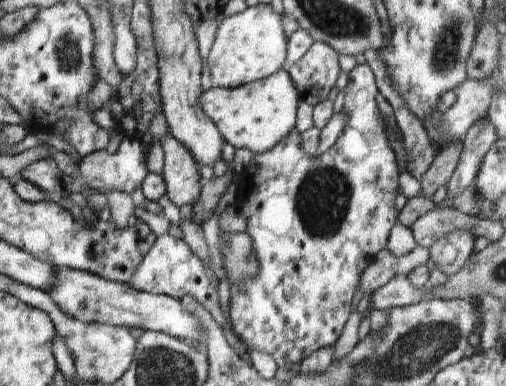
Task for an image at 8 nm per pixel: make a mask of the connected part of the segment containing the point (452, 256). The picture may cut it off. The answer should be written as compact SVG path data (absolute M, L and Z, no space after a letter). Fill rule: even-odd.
M452 230L429 247L429 263L451 279L463 272L465 263L474 253L476 237L471 231Z

